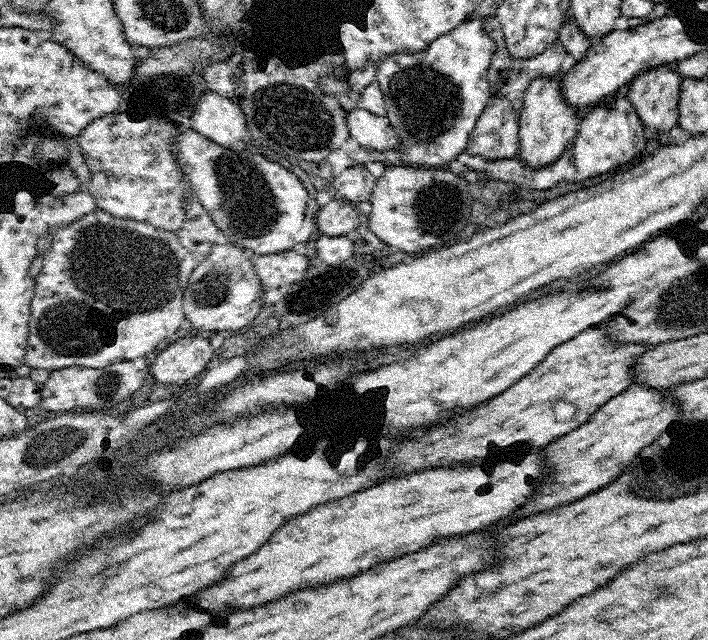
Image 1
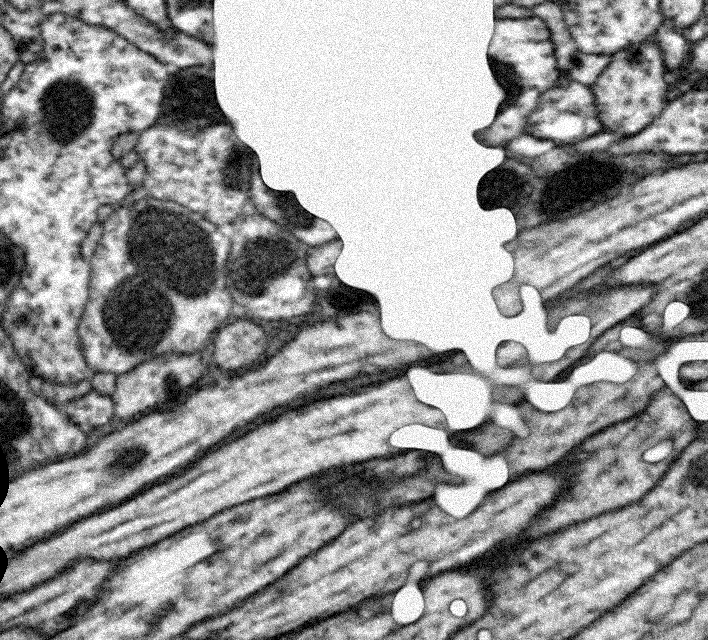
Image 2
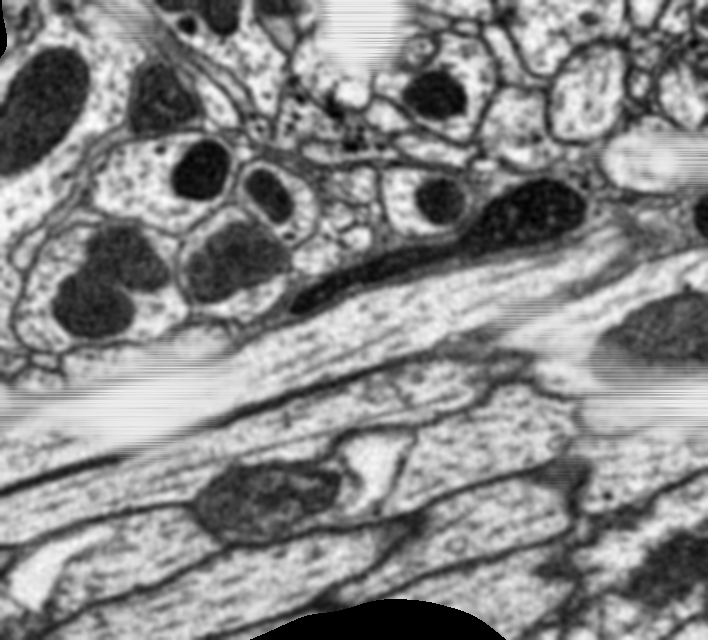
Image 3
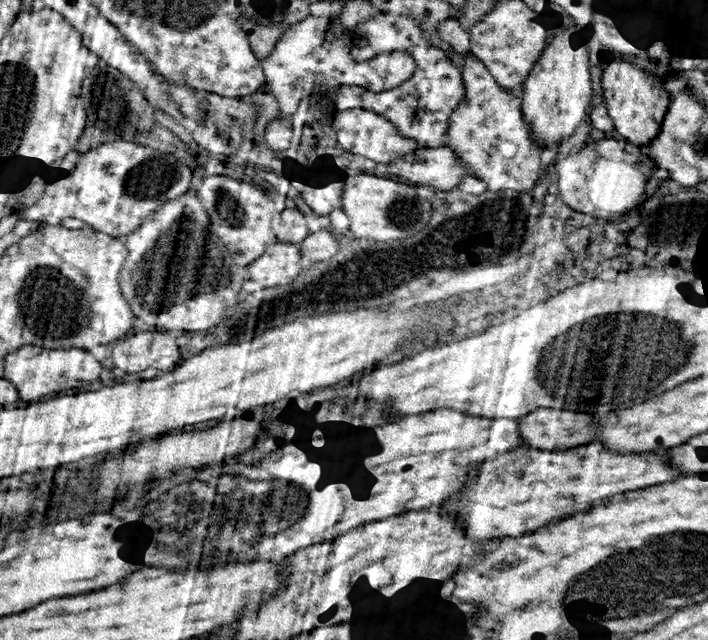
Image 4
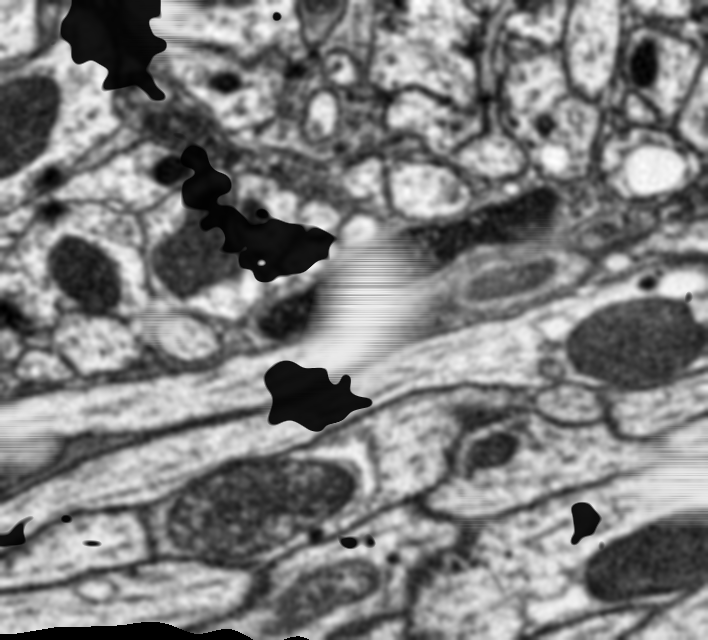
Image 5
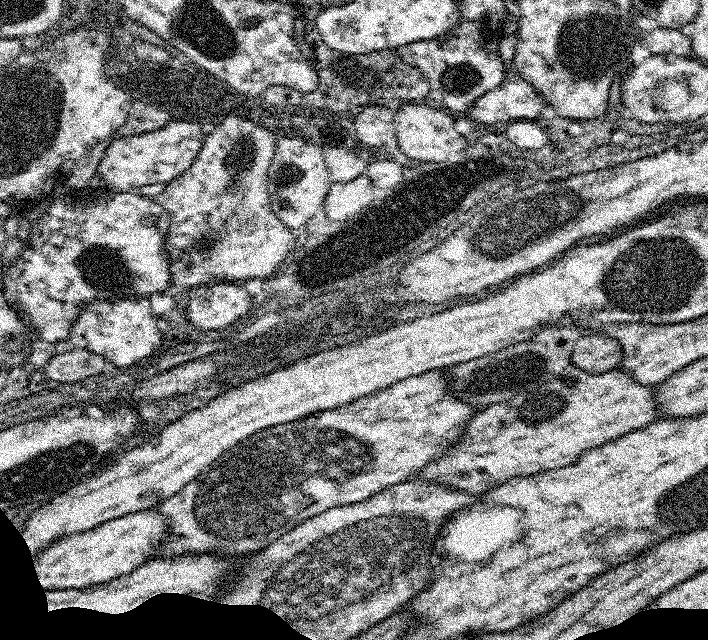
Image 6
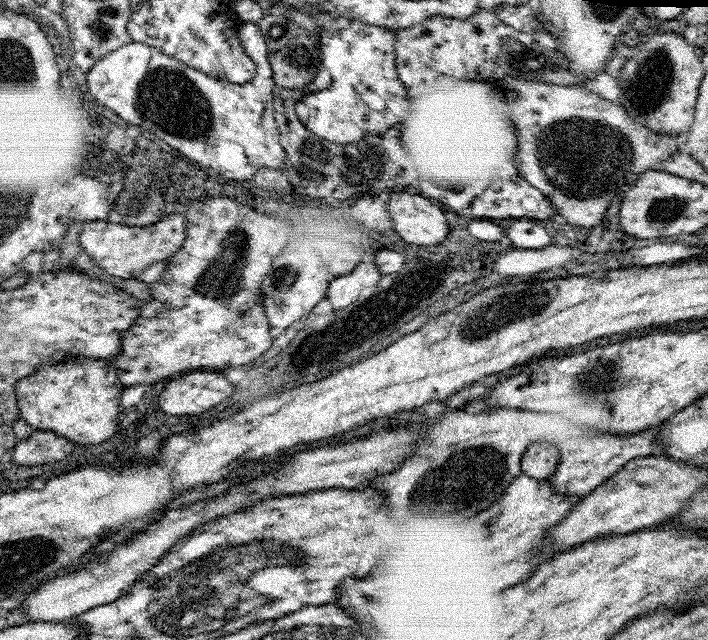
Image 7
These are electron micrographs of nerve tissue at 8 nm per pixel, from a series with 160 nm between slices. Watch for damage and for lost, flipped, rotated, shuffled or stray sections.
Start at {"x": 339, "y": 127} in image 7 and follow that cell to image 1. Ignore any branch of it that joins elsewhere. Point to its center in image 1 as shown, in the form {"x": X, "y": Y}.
{"x": 432, "y": 100}

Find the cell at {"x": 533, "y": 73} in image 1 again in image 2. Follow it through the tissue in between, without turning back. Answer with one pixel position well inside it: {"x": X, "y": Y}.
{"x": 576, "y": 65}

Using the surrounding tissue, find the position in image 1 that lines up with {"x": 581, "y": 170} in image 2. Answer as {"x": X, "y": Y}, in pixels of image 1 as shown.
{"x": 510, "y": 190}

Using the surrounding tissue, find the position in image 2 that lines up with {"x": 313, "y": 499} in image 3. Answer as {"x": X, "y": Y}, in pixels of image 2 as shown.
{"x": 394, "y": 488}

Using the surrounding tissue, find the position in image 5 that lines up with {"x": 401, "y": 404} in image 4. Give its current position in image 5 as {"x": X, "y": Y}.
{"x": 427, "y": 376}

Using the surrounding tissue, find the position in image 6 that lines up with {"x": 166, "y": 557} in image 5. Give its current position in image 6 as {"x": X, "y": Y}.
{"x": 207, "y": 540}

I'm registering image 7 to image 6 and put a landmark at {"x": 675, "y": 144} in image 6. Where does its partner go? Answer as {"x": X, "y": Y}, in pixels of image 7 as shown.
{"x": 658, "y": 257}

